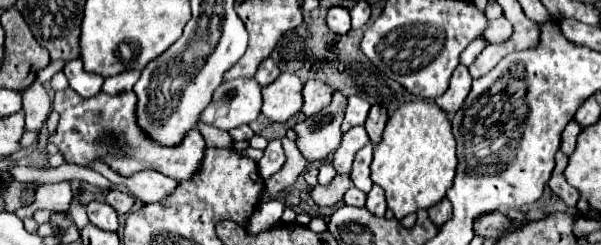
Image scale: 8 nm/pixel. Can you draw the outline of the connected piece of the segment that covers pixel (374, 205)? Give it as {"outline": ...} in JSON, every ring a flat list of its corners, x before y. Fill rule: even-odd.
{"outline":[[372,186,372,190,368,192,368,200,366,200,366,208,376,214,376,216,384,216,386,212,386,200,384,200,384,190,380,186]]}

